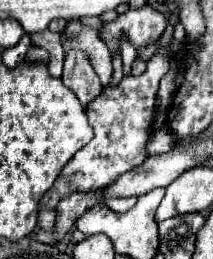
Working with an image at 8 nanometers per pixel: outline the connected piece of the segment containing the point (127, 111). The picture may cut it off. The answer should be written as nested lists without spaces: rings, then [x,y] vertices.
[[[179,21],[175,25],[173,39],[169,41],[167,47],[159,49],[147,61],[147,69],[143,75],[123,77],[119,85],[105,87],[101,91],[101,95],[87,105],[87,117],[89,117],[89,125],[95,131],[95,137],[63,167],[63,171],[57,177],[57,181],[53,183],[53,187],[39,201],[39,211],[57,209],[59,201],[71,193],[91,193],[91,191],[103,189],[103,187],[107,187],[107,183],[111,183],[111,179],[117,179],[125,171],[139,167],[147,159],[145,143],[151,135],[155,95],[157,95],[161,79],[169,73],[173,45],[183,45],[185,37],[187,37],[185,27]]]

